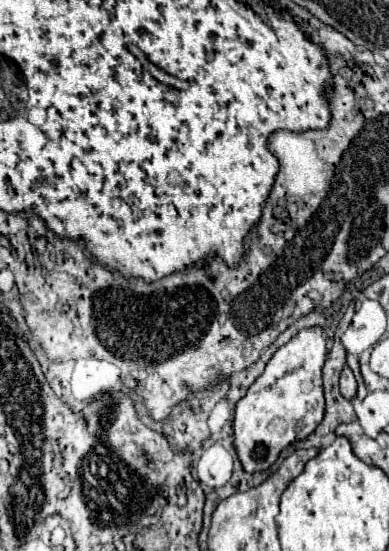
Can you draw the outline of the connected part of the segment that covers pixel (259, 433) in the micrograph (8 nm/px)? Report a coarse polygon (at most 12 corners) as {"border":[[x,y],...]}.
{"border":[[300,330],[236,402],[248,474],[324,418],[326,336]]}

